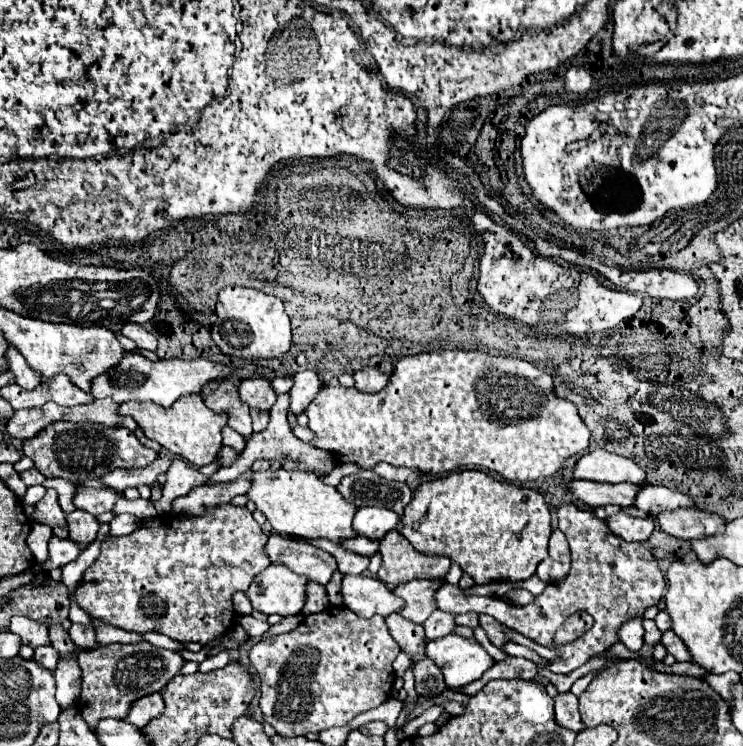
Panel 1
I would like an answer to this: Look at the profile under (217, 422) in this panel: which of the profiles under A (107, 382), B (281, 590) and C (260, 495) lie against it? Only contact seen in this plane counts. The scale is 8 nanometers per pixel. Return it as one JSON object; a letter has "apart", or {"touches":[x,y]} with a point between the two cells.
{"A":{"touches":[159,403]},"B":"apart","C":"apart"}

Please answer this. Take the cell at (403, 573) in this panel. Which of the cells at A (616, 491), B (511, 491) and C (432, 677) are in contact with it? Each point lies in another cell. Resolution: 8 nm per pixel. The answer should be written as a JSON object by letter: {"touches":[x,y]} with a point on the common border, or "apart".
{"A":"apart","B":{"touches":[421,551]},"C":"apart"}

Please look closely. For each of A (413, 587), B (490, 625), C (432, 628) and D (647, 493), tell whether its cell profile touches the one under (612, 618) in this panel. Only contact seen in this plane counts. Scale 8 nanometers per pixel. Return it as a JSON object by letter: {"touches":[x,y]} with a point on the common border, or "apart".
{"A":{"touches":[437,592]},"B":{"touches":[494,618]},"C":{"touches":[445,611]},"D":"apart"}

